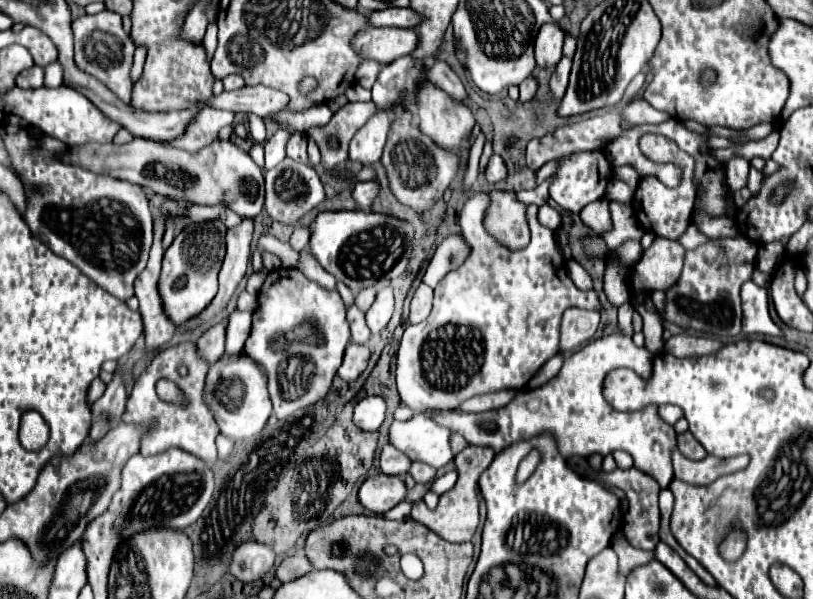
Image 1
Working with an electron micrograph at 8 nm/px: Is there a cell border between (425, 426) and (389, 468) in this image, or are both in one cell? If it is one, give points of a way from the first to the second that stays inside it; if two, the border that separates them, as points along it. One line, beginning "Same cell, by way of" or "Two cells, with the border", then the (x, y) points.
Two cells, with the border (389, 444), (393, 445), (393, 447), (396, 447), (398, 449), (398, 452), (404, 453), (404, 456), (407, 456), (408, 460), (411, 460), (412, 462)

